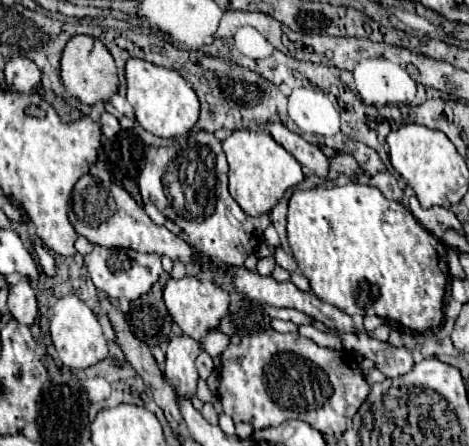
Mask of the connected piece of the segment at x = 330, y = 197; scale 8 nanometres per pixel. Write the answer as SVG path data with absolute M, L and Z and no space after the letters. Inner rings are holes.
M349 182L347 186L335 188L295 190L289 200L287 236L299 270L309 280L311 292L323 302L335 304L351 316L377 314L415 332L425 332L441 324L449 276L447 246L427 232L403 204L387 200L377 188Z

